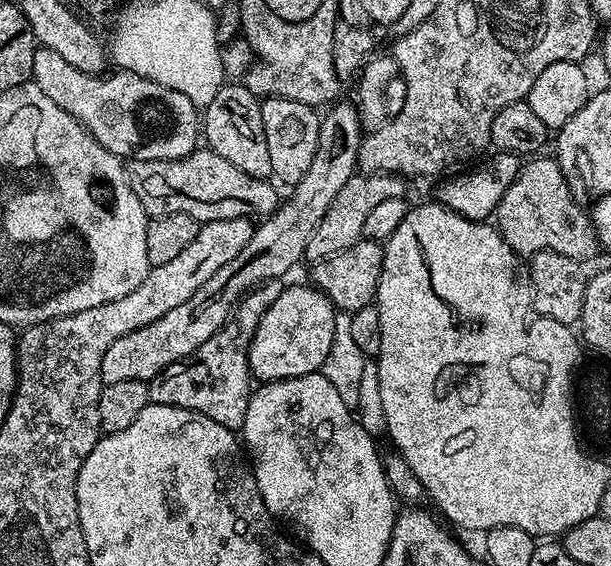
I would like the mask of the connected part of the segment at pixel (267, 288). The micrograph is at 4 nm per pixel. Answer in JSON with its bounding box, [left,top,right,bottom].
[148,279,286,425]

